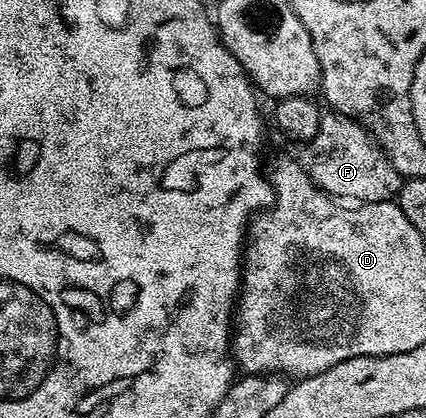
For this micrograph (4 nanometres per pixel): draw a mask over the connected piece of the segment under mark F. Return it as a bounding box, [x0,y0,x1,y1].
[298,112,404,203]

